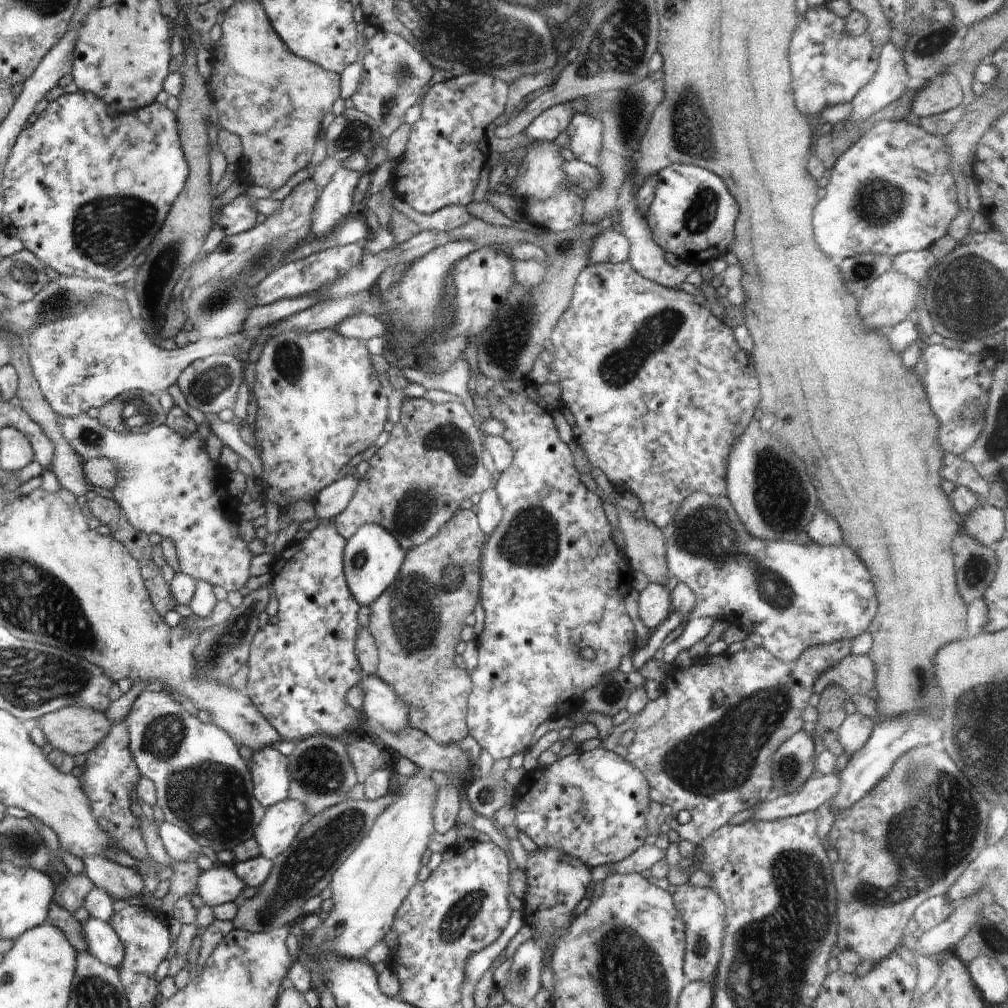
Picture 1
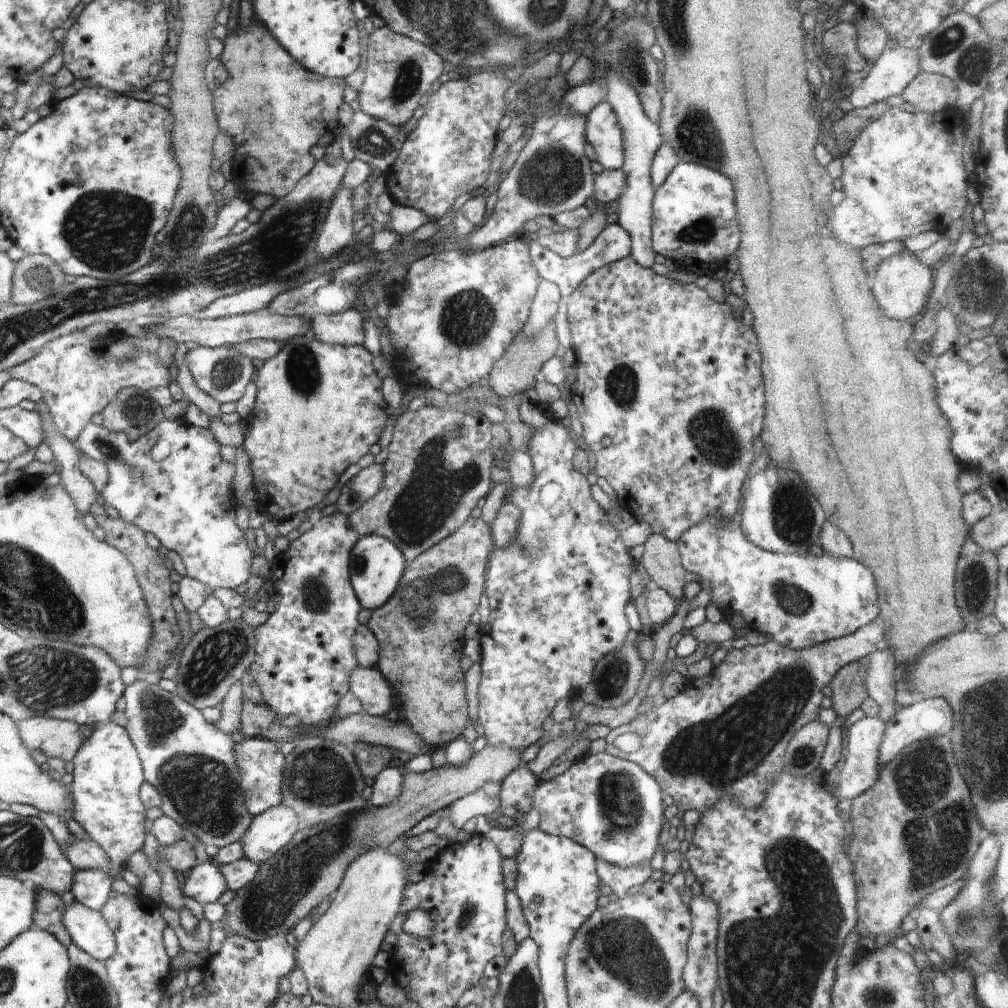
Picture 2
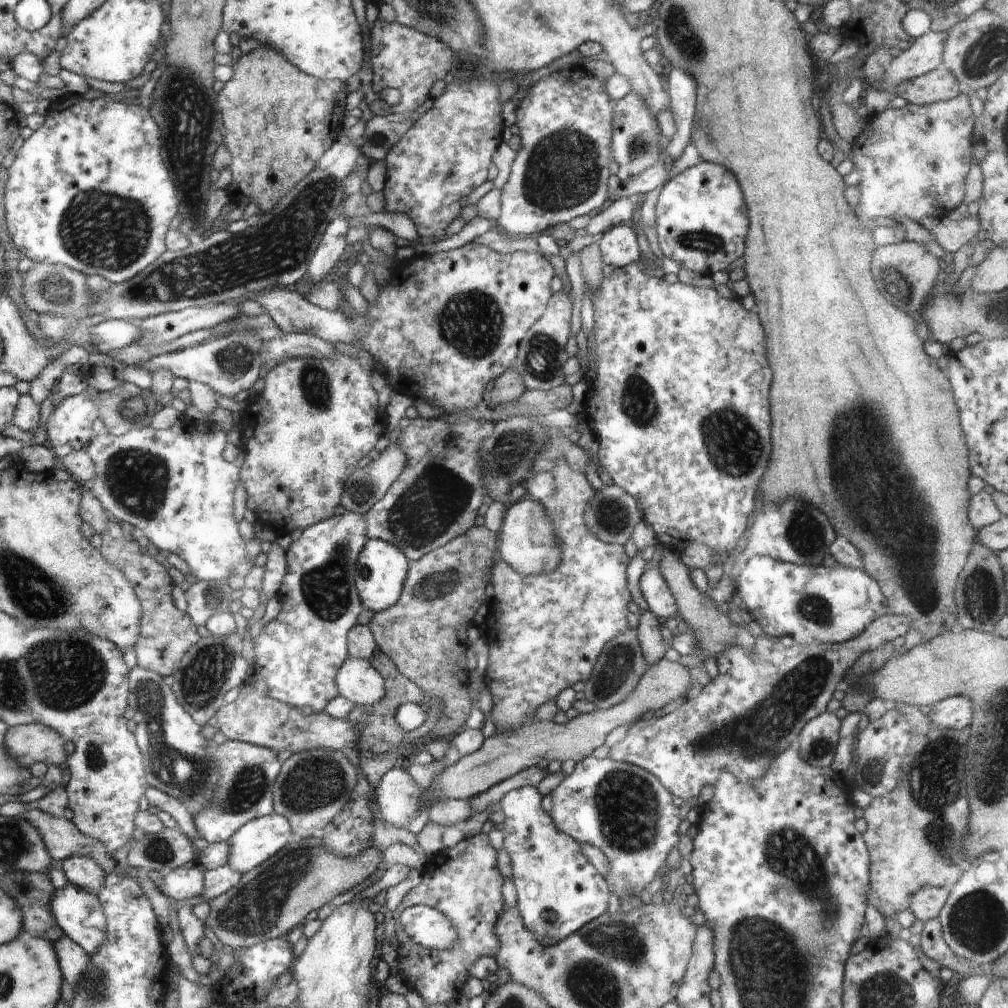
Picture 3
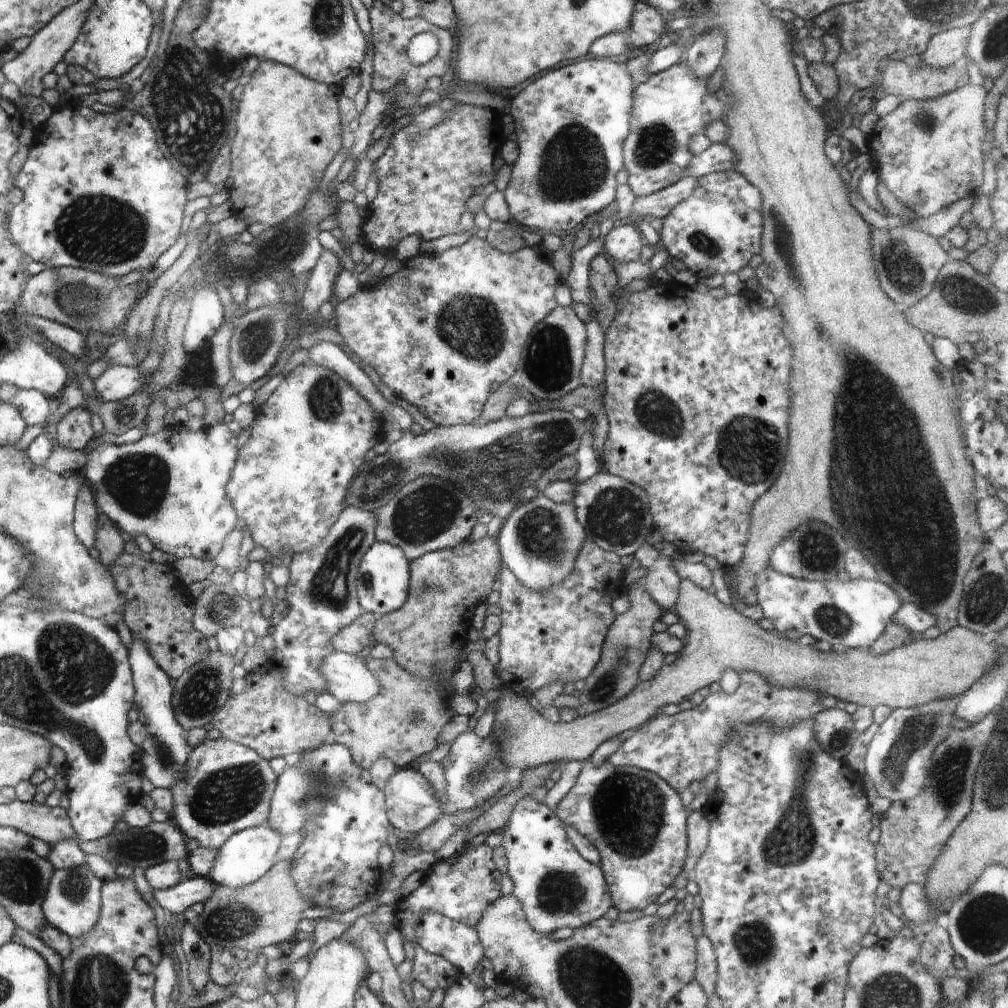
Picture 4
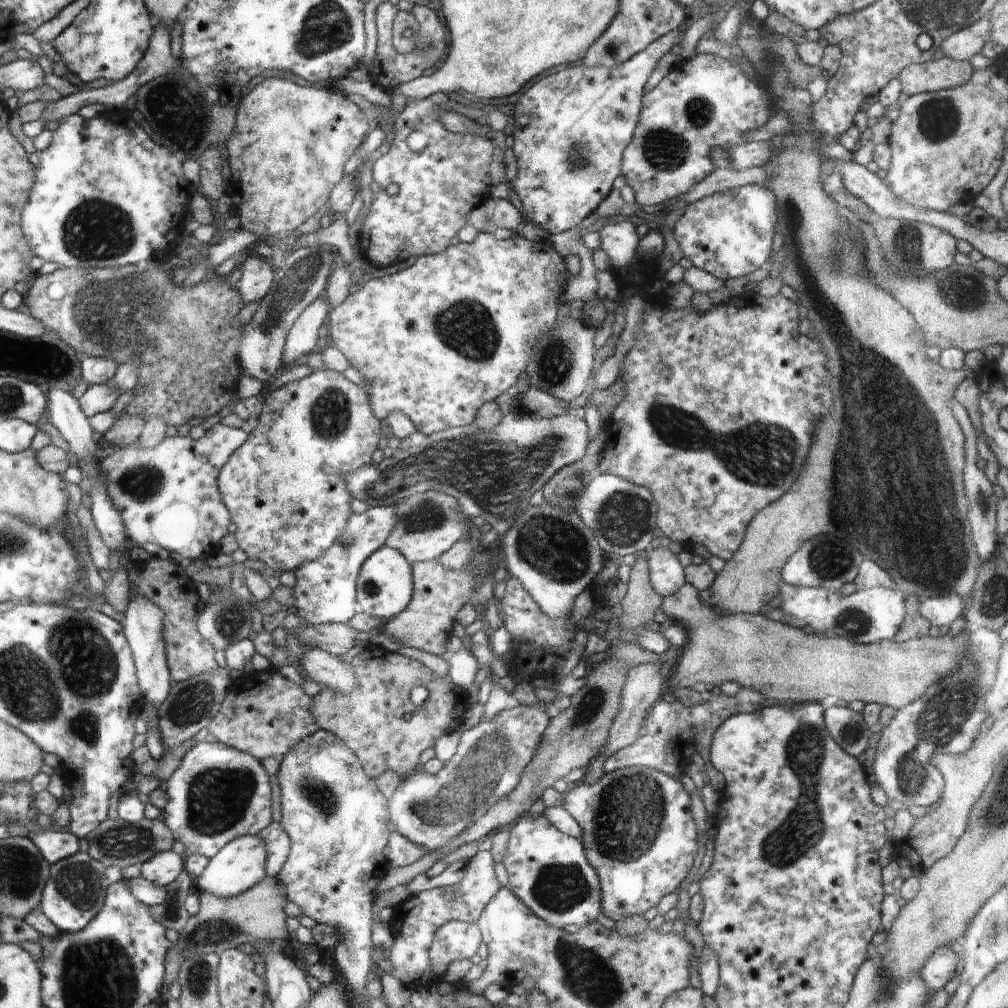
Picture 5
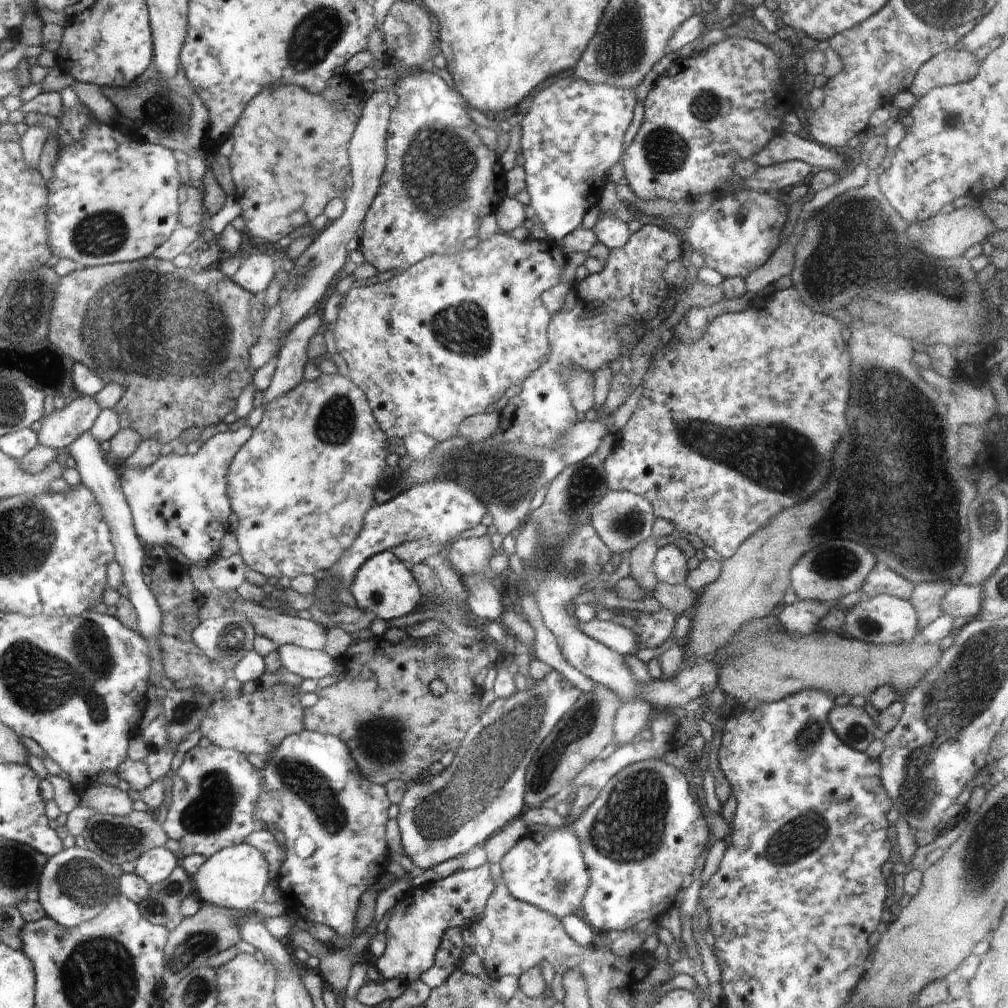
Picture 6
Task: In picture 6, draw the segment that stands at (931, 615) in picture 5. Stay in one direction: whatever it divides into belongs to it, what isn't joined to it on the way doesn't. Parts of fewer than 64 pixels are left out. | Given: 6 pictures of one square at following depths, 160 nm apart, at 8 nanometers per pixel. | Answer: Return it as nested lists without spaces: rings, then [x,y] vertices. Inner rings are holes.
[[[954,585],[942,599],[944,613],[954,618],[978,618],[983,603],[983,585]]]

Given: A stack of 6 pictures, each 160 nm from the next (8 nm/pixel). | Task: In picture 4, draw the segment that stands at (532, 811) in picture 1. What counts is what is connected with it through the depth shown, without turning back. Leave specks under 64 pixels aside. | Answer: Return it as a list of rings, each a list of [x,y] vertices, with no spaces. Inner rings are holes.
[[[586,759],[582,762],[582,769],[579,776],[576,779],[574,786],[564,796],[561,802],[555,808],[555,813],[558,818],[566,825],[572,825],[578,832],[581,832],[585,837],[591,840],[591,843],[598,850],[601,856],[600,868],[603,870],[605,881],[610,889],[611,901],[613,906],[618,908],[620,912],[626,912],[631,910],[644,910],[648,904],[656,902],[656,898],[670,887],[674,878],[678,874],[683,874],[684,864],[687,857],[688,839],[687,839],[687,809],[682,805],[682,800],[678,791],[674,790],[665,780],[662,780],[660,776],[655,775],[653,772],[639,769],[638,767],[615,767],[608,761],[602,763],[599,767],[592,766],[590,759]]]

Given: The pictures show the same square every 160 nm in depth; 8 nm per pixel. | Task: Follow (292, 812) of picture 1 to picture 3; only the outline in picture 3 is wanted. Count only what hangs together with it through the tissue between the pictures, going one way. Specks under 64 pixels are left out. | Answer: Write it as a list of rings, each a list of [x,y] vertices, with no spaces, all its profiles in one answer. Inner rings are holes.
[[[272,813],[252,819],[229,838],[228,866],[246,874],[282,850],[292,839],[291,826],[282,815]]]

